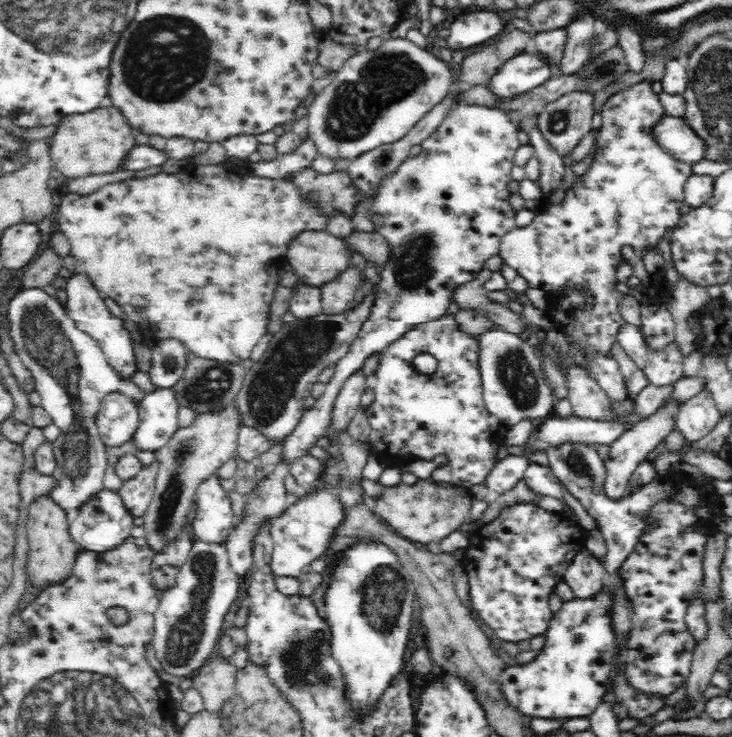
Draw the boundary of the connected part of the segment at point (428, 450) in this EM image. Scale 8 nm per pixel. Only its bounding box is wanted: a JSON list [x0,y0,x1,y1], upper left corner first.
[365,315,502,490]

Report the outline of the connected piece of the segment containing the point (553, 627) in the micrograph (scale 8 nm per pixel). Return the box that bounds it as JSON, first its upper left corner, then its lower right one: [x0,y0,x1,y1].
[501,591,664,719]

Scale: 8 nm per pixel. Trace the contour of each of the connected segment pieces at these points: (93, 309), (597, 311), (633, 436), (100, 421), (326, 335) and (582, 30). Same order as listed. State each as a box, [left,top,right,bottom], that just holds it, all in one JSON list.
[[65,271,138,379],[499,80,694,358],[602,400,681,500],[95,393,139,446],[231,286,378,448],[559,12,596,75]]

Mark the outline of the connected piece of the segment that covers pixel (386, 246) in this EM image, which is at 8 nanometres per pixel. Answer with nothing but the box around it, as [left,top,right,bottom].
[346,231,391,267]

